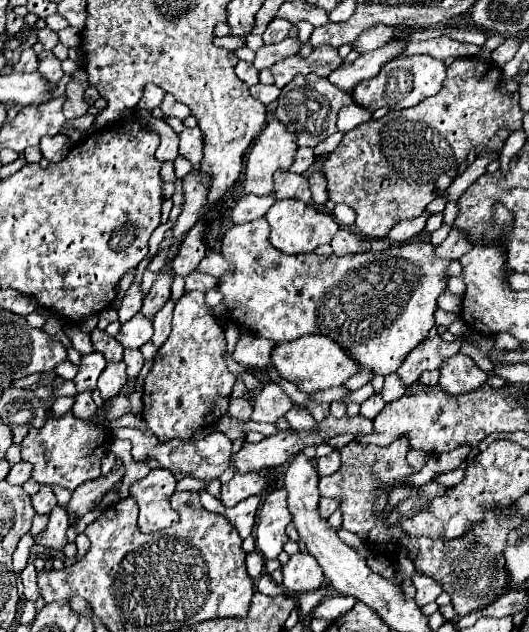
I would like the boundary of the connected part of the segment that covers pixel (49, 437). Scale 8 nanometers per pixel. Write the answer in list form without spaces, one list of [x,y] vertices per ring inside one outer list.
[[[65,413],[59,419],[47,419],[43,429],[31,429],[31,433],[21,443],[21,459],[33,465],[33,479],[41,485],[59,485],[75,491],[81,483],[97,479],[101,475],[101,459],[109,451],[111,435],[97,429],[89,421]]]

